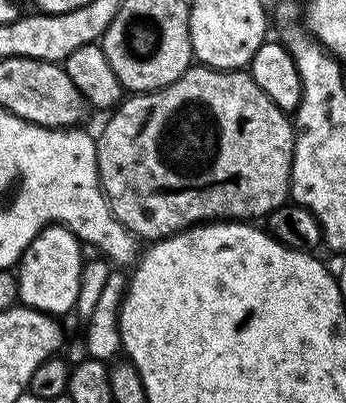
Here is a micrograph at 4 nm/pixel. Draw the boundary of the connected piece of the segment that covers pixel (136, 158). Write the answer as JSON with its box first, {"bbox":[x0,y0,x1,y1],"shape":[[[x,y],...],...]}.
{"bbox":[96,64,296,240],"shape":[[[193,64],[178,80],[160,90],[136,92],[125,97],[124,101],[107,115],[108,123],[101,128],[96,138],[96,159],[98,160],[98,176],[100,187],[104,190],[114,216],[137,239],[159,240],[177,234],[179,230],[188,230],[191,226],[199,226],[206,222],[221,220],[260,220],[275,212],[289,201],[292,184],[292,149],[296,143],[294,122],[285,111],[278,108],[258,88],[251,73],[239,70],[213,70],[210,66]]]}

